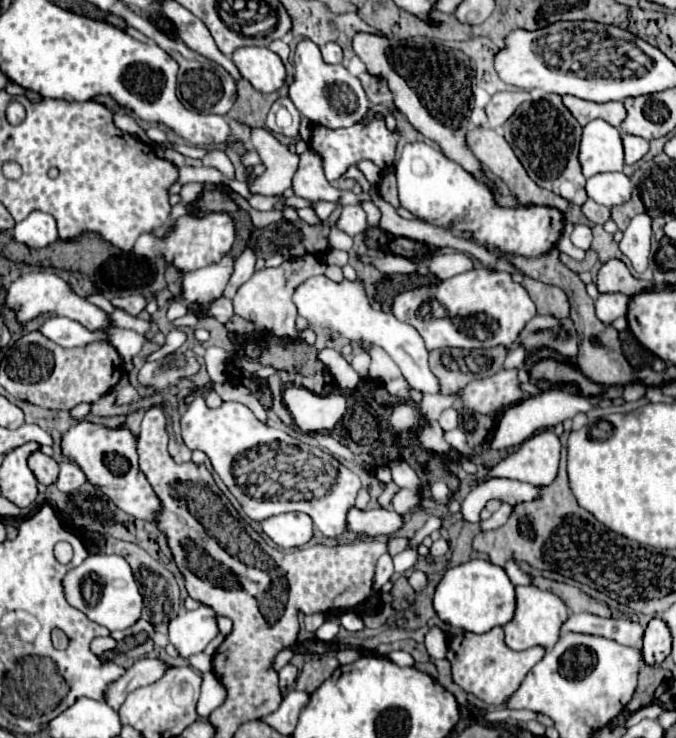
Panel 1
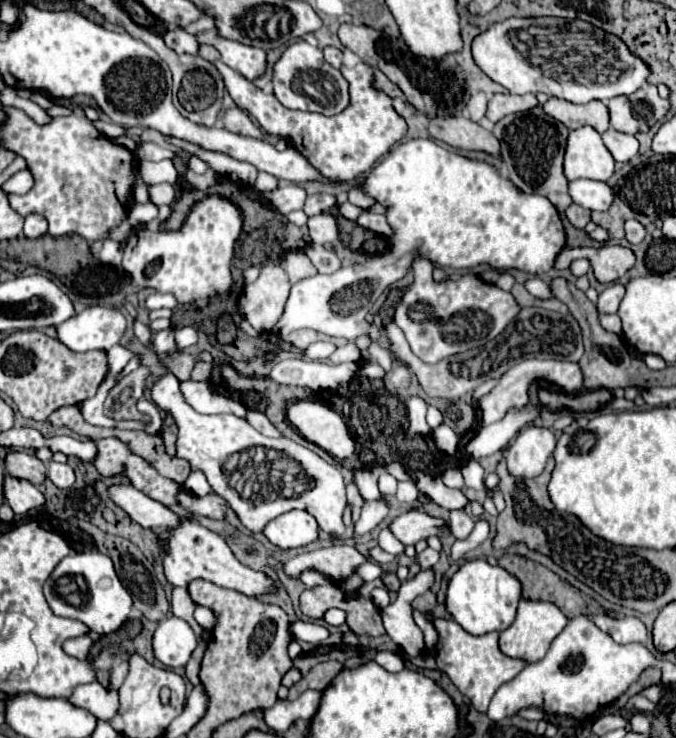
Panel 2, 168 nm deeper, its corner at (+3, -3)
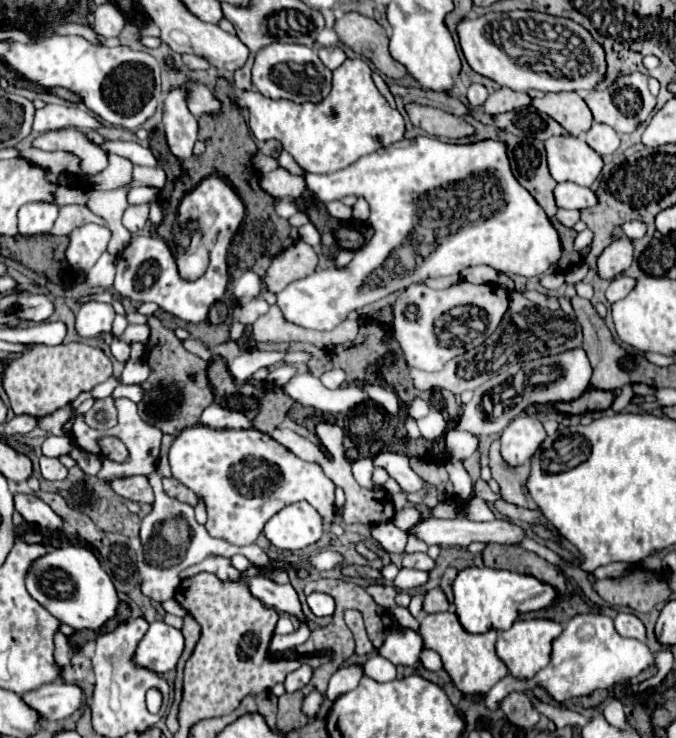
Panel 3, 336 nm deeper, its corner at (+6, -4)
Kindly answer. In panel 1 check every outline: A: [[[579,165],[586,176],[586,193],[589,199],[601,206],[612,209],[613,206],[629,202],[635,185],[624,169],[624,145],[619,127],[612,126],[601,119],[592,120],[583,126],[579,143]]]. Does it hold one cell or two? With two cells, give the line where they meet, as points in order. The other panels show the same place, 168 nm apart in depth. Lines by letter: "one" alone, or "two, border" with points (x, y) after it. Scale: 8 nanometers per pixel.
A: two, border (623, 170), (596, 173), (587, 179)

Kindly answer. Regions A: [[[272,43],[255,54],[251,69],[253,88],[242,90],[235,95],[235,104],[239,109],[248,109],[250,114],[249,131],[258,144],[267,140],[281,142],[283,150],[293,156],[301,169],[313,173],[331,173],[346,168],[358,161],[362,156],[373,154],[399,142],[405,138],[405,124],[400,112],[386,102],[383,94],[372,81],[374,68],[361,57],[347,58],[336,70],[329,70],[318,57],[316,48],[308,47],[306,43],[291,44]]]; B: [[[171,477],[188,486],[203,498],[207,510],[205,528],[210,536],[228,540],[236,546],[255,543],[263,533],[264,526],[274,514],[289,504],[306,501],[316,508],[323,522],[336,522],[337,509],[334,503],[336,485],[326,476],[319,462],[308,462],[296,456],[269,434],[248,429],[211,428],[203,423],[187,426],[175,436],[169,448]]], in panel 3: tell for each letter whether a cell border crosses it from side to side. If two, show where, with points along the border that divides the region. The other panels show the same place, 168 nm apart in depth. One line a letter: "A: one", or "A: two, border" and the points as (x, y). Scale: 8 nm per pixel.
A: two, border (333, 71), (331, 89), (323, 100), (317, 103), (272, 99), (252, 88)
B: one

